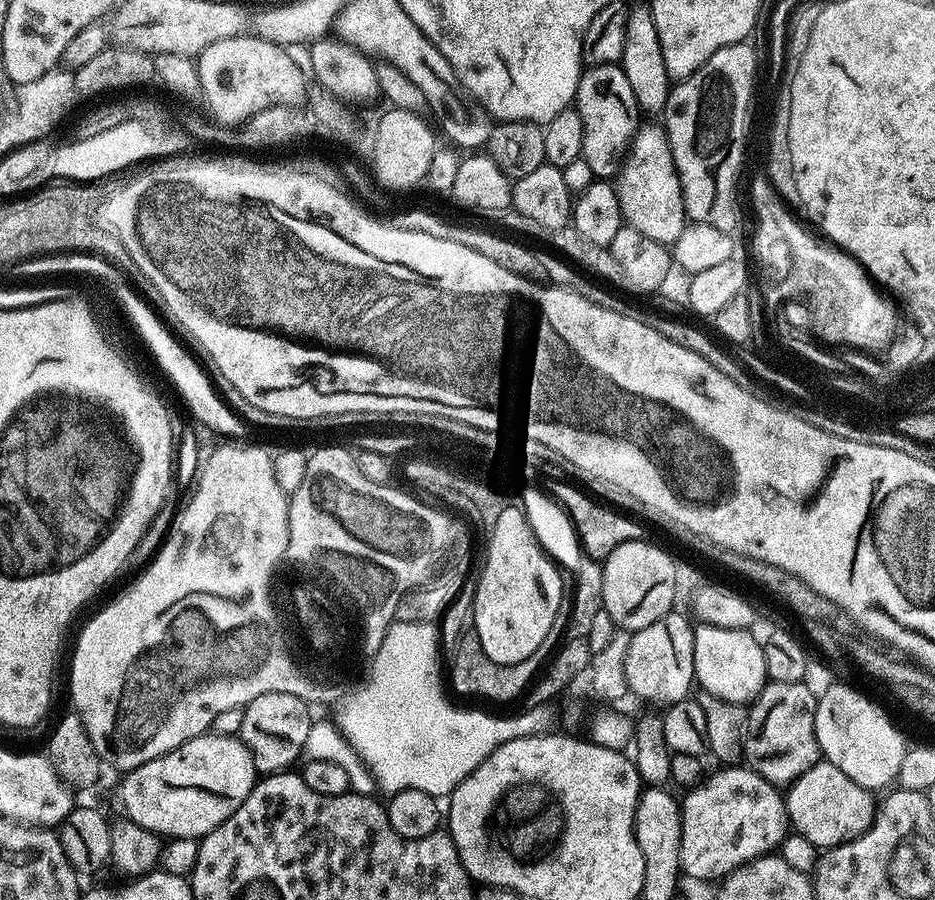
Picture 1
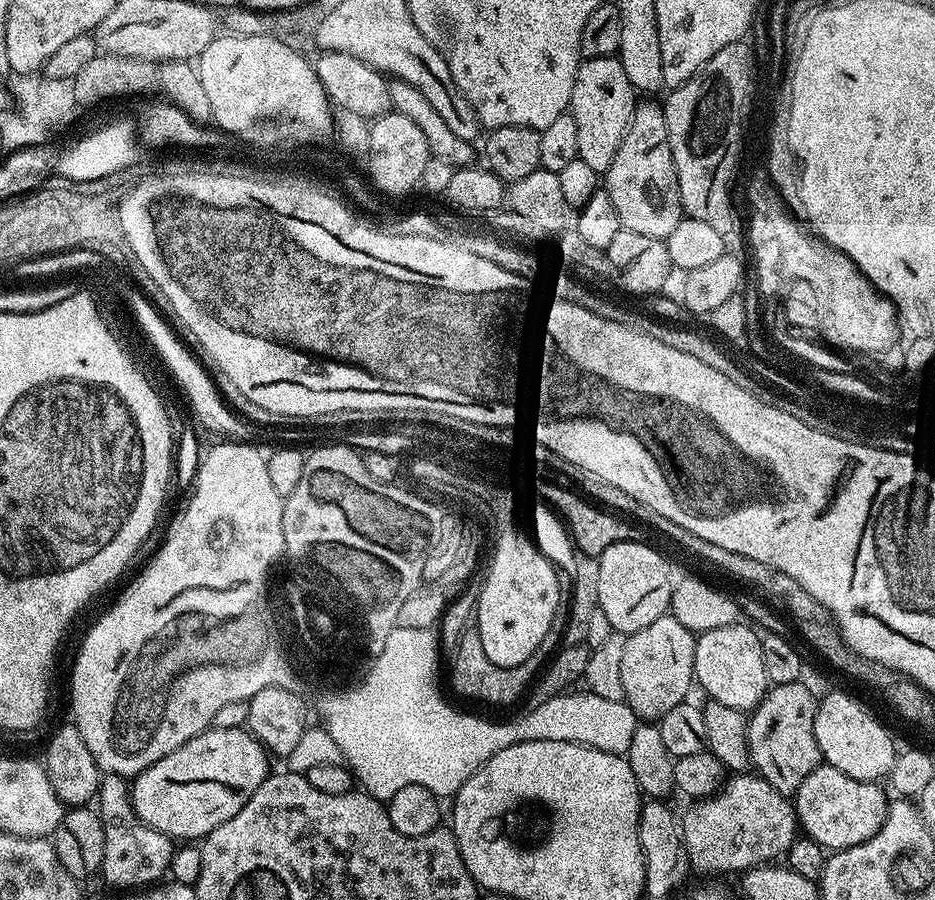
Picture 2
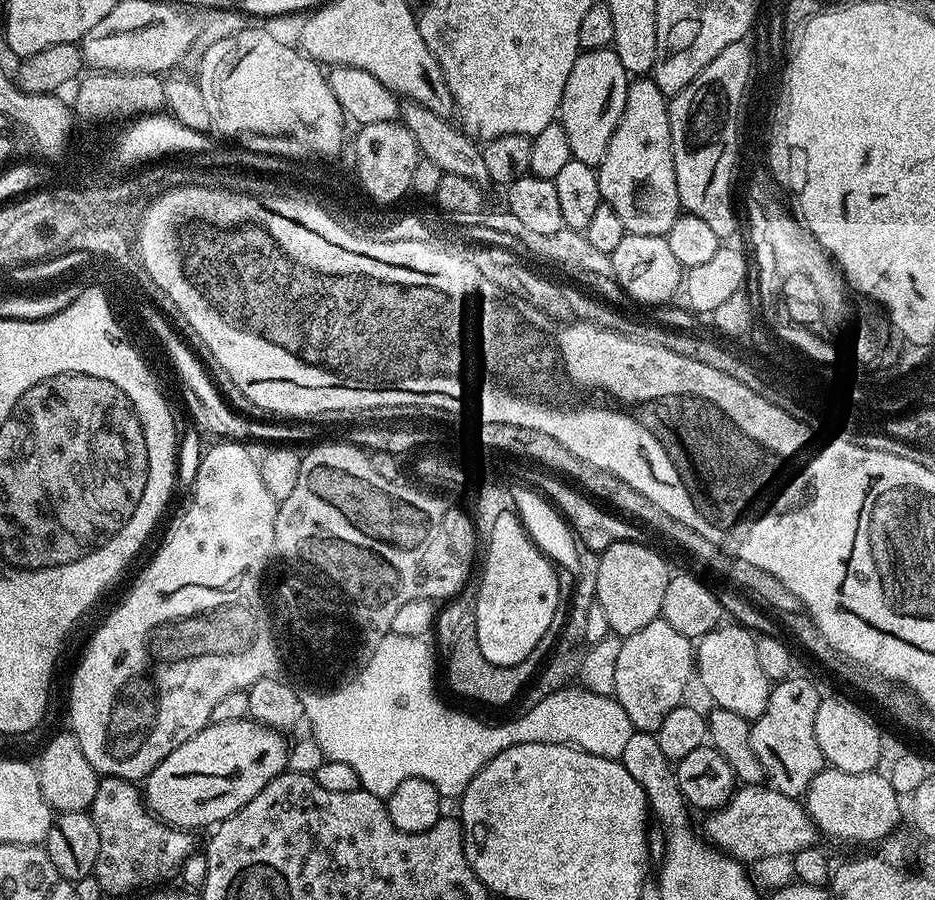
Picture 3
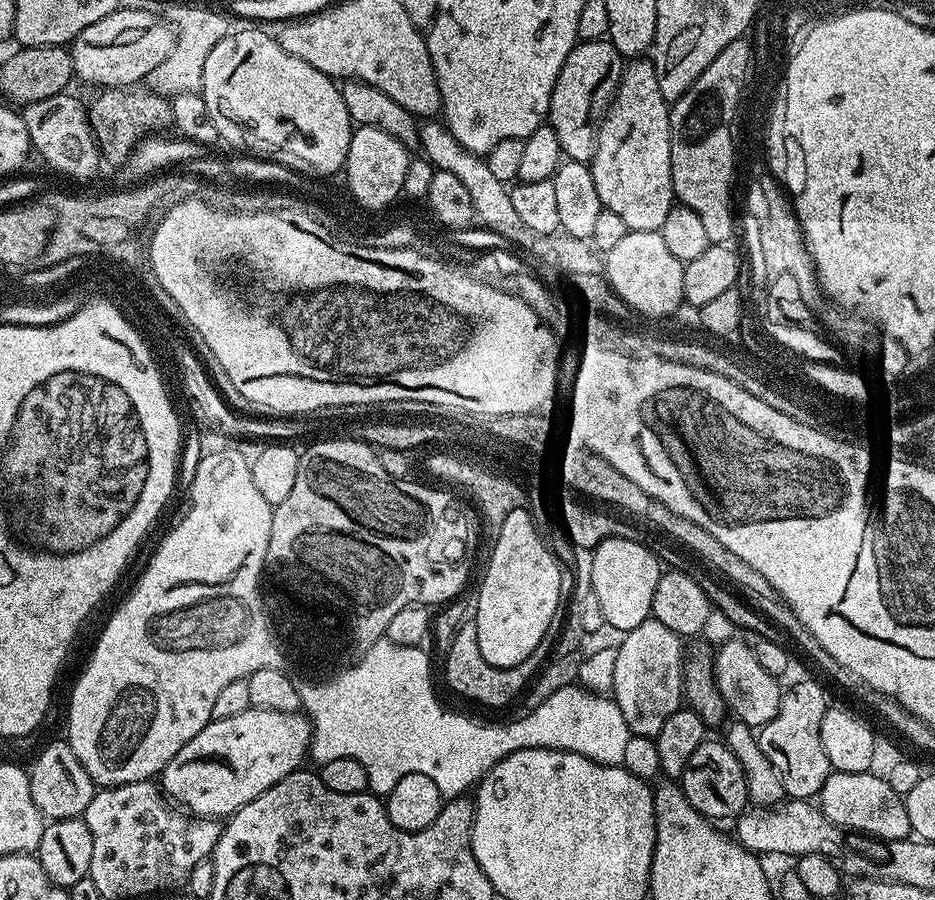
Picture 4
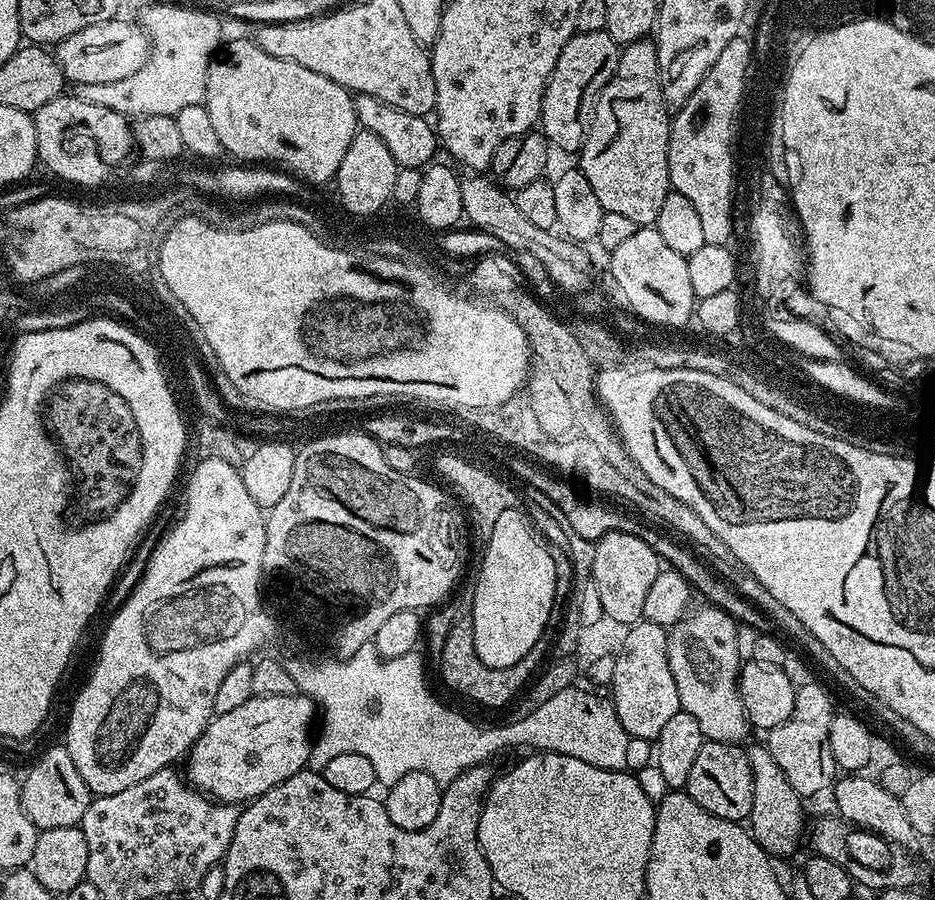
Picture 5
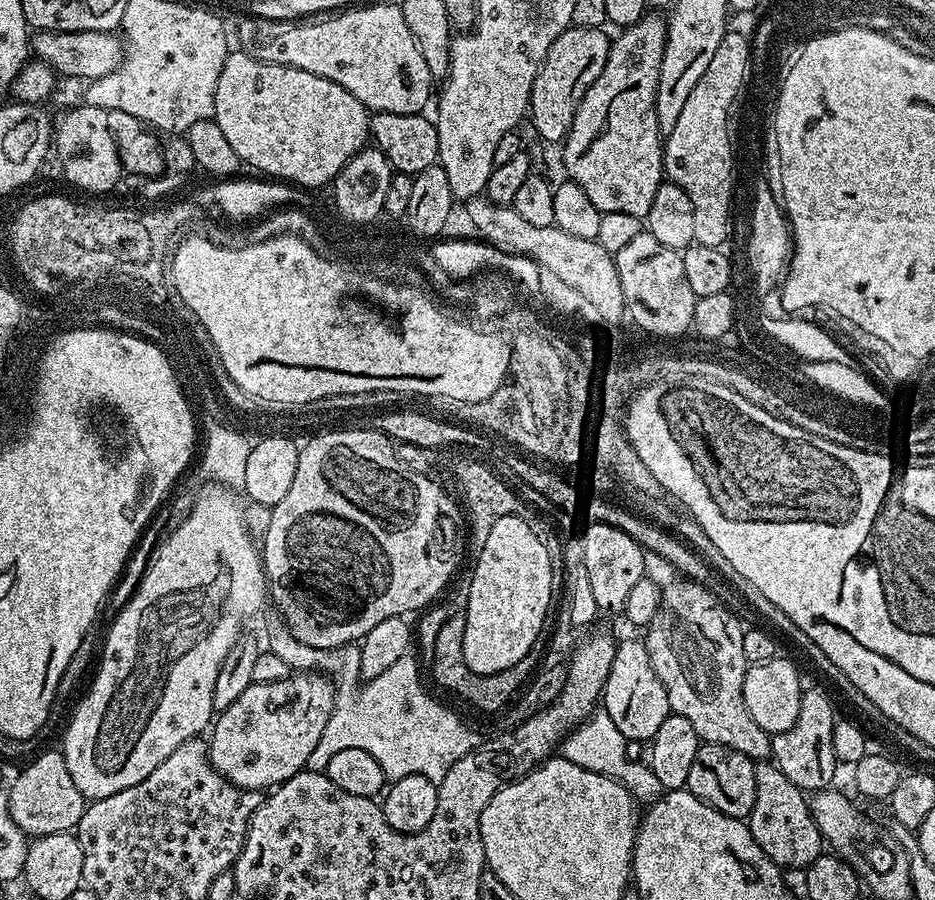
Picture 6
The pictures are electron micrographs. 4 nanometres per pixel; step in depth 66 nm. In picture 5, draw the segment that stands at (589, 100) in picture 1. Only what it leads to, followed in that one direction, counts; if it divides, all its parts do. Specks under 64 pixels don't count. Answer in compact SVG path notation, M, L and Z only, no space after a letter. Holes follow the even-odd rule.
M608 31L577 32L562 46L562 54L558 54L558 62L554 62L554 70L548 75L548 81L542 94L540 107L539 131L548 139L553 149L561 148L564 152L579 153L584 145L585 125L580 124L580 107L584 104L584 95L588 87L597 80L603 86L618 70L618 62L622 48L610 38Z

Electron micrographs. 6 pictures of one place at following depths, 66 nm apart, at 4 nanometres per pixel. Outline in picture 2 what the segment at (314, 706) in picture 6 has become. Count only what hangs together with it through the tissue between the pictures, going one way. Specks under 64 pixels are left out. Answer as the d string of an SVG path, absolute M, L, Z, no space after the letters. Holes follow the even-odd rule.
M209 727L207 732L200 732L190 742L178 746L166 758L154 762L146 770L142 770L130 784L130 799L137 818L148 827L180 840L196 840L209 836L222 822L234 818L246 802L262 786L262 782L270 775L268 768L269 753L263 744L243 727L218 728Z

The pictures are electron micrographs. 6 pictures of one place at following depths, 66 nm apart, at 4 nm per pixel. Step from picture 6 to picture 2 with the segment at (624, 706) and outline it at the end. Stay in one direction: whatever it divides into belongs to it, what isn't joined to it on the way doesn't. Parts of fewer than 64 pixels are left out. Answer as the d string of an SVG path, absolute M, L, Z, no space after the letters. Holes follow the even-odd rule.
M670 614L628 636L621 662L622 690L624 700L641 721L659 721L660 717L674 710L674 706L689 699L688 691L694 688L696 675L695 653L696 636Z

